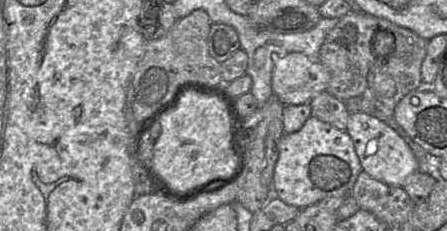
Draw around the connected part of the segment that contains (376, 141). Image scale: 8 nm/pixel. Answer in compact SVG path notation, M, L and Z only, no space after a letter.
M363 112L350 113L345 130L351 137L362 170L373 179L394 187L402 187L406 178L419 168L419 163L404 139L377 117Z

